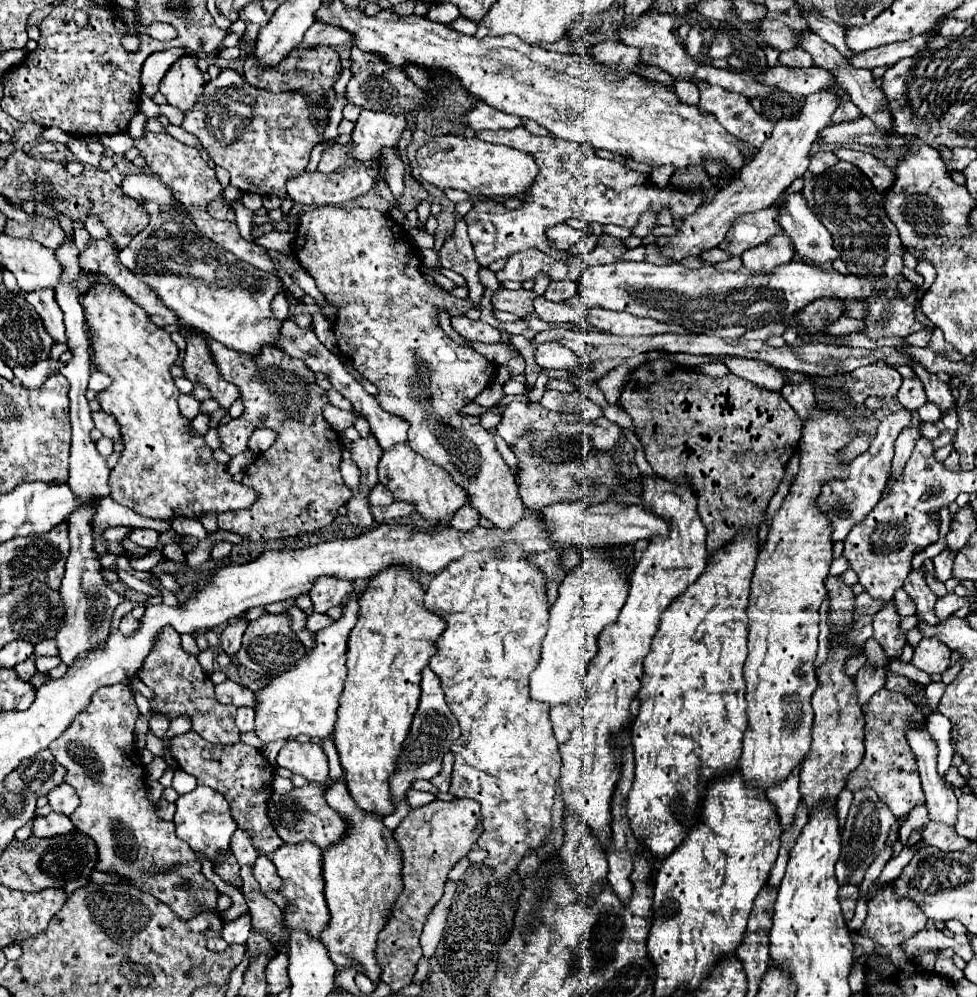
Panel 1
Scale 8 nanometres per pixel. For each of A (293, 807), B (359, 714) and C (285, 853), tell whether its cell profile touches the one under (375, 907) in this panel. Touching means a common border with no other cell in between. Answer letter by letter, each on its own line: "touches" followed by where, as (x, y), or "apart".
A: touches (338, 814)
B: touches (356, 802)
C: touches (324, 894)

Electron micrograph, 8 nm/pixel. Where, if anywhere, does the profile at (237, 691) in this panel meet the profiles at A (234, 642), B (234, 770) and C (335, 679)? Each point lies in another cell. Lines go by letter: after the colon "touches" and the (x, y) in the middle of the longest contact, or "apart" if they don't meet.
A: apart
B: apart
C: touches (254, 699)

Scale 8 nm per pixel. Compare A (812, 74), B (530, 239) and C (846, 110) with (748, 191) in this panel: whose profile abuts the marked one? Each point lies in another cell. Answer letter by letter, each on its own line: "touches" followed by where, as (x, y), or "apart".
A: touches (820, 89)
B: touches (693, 212)
C: touches (836, 107)

